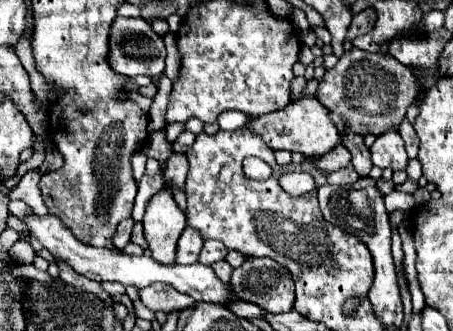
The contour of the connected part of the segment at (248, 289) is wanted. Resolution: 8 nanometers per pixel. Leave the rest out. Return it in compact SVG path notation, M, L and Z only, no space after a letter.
M248 257L242 267L234 269L230 283L238 293L238 297L264 307L268 313L286 313L294 307L296 295L294 295L292 275L286 267L282 267L278 261L270 257Z

